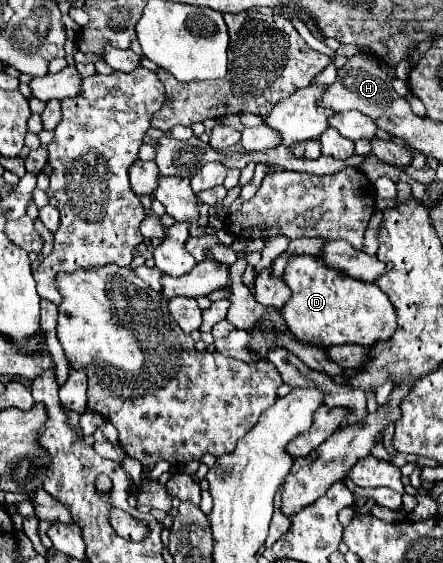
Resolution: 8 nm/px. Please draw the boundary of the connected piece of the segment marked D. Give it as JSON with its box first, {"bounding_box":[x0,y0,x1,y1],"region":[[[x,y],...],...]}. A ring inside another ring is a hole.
{"bounding_box":[281,256,397,348],"region":[[[295,256],[287,262],[283,272],[283,282],[291,290],[291,298],[283,306],[281,314],[291,334],[303,344],[329,348],[335,344],[359,344],[375,346],[377,342],[387,342],[397,328],[395,308],[387,302],[387,294],[379,286],[363,280],[339,274],[311,256]]]}

